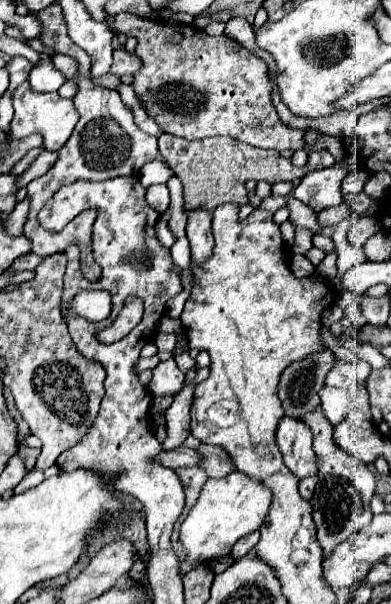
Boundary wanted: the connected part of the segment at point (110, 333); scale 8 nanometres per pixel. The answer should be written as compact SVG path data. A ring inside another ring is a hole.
M127 298L127 302L123 304L123 310L115 318L115 322L111 326L103 328L101 332L97 332L95 338L99 338L99 342L103 342L103 344L117 342L123 336L127 336L127 332L131 328L135 328L137 322L141 322L141 316L143 316L143 300L141 298Z

